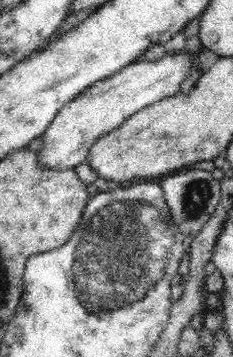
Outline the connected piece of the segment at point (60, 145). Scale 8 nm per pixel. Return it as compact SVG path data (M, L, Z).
M201 47L200 52L194 54L199 55L198 57L192 57L187 49L181 53L165 53L158 61L138 61L88 87L81 95L61 108L42 135L42 145L38 149L40 167L71 169L86 161L91 146L104 133L119 127L136 111L179 92L180 84L193 67L202 69L202 74L205 70L200 58L207 52L208 49Z

